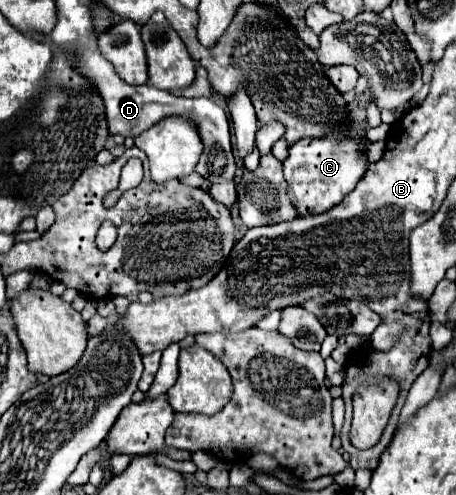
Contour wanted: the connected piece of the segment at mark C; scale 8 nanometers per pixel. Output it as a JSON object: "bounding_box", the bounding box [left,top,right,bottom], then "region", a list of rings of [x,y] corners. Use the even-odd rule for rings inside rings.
{"bounding_box":[284,91,374,215],"region":[[[370,91],[356,95],[348,103],[350,127],[328,133],[324,137],[302,137],[290,147],[290,155],[284,161],[284,177],[288,181],[290,199],[298,207],[300,215],[324,213],[338,205],[366,173],[366,107],[374,97]]]}

